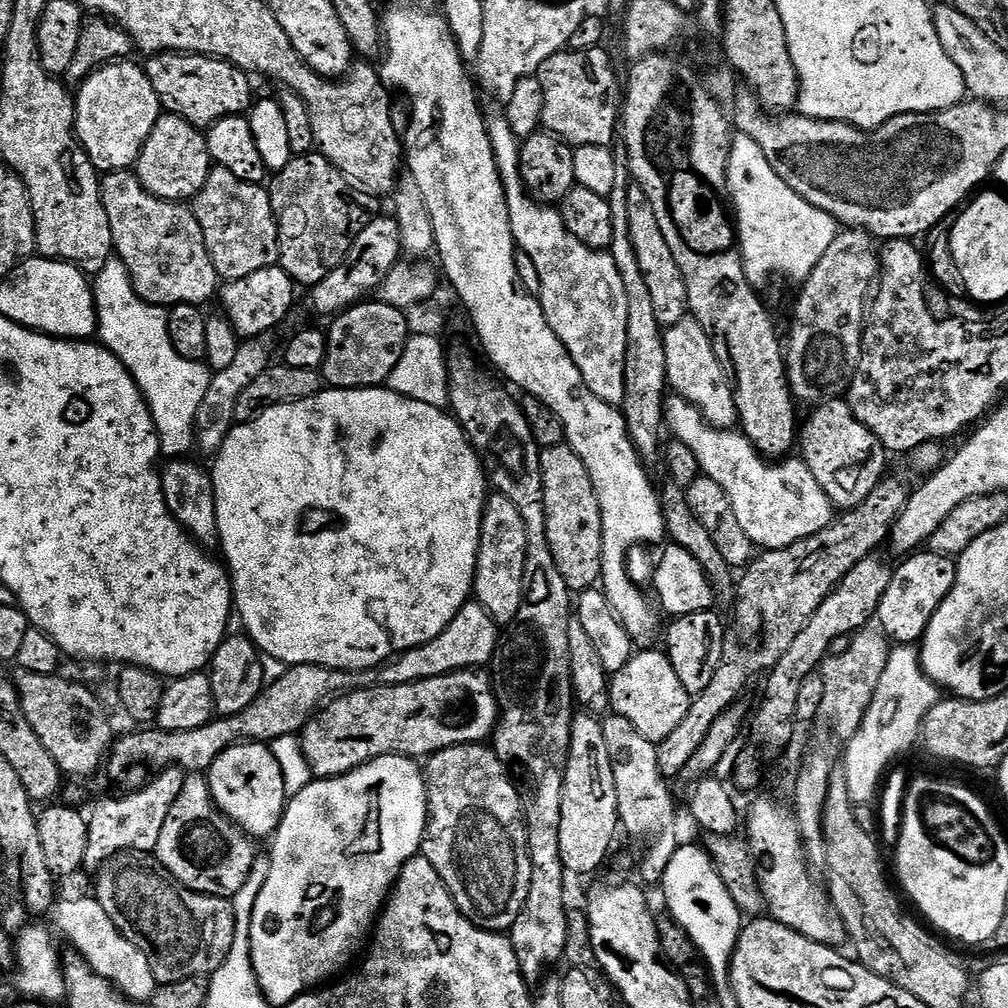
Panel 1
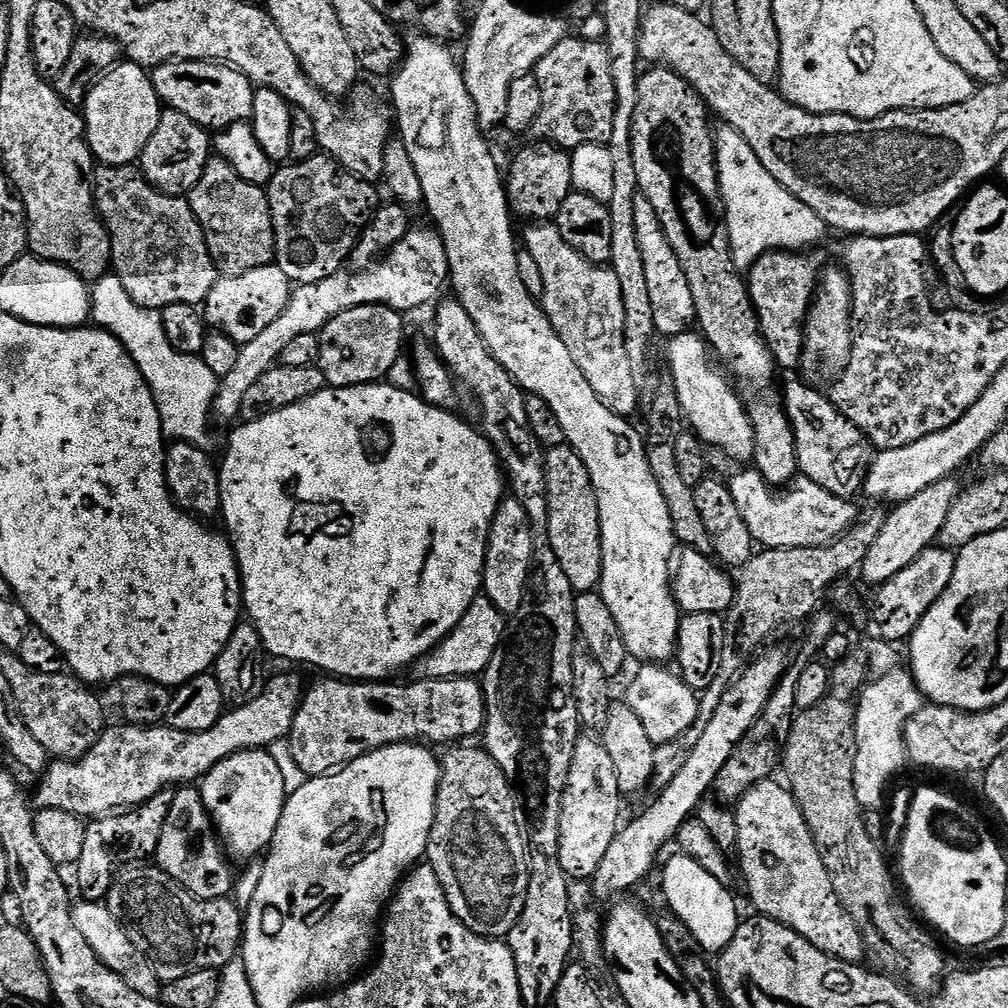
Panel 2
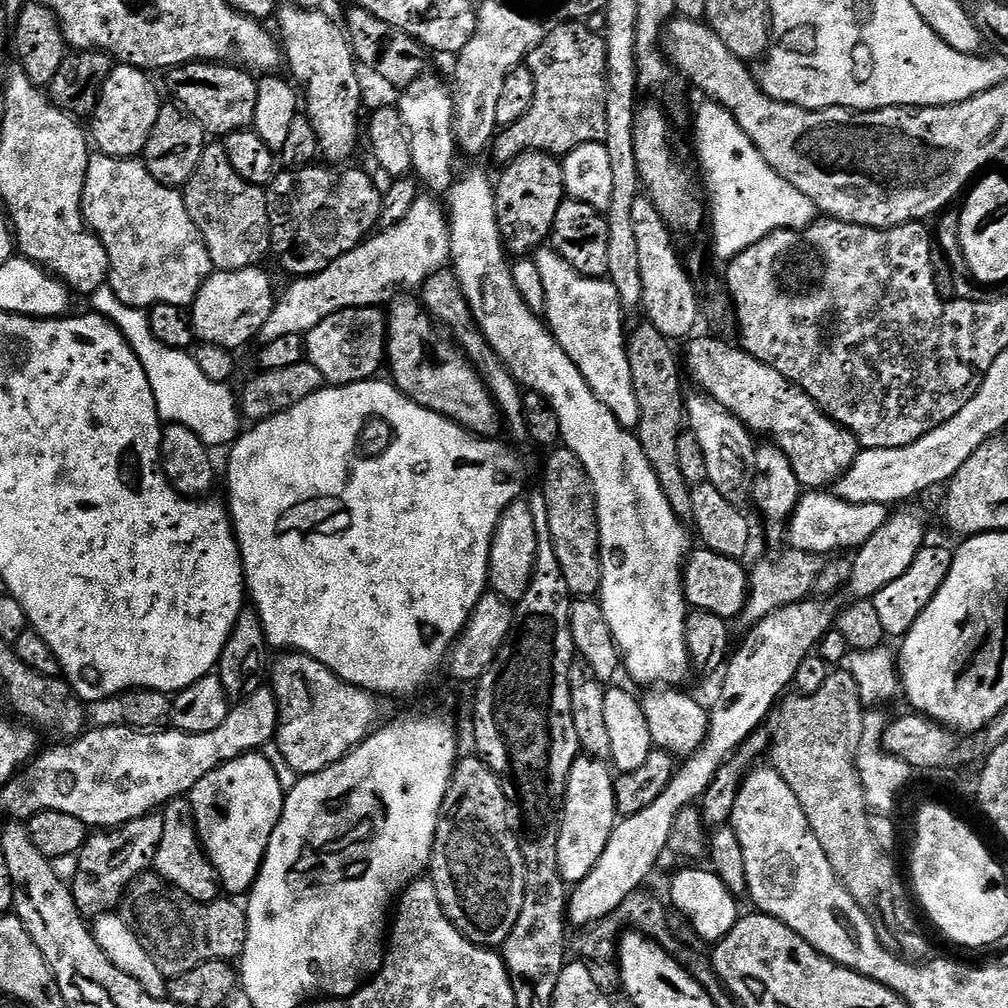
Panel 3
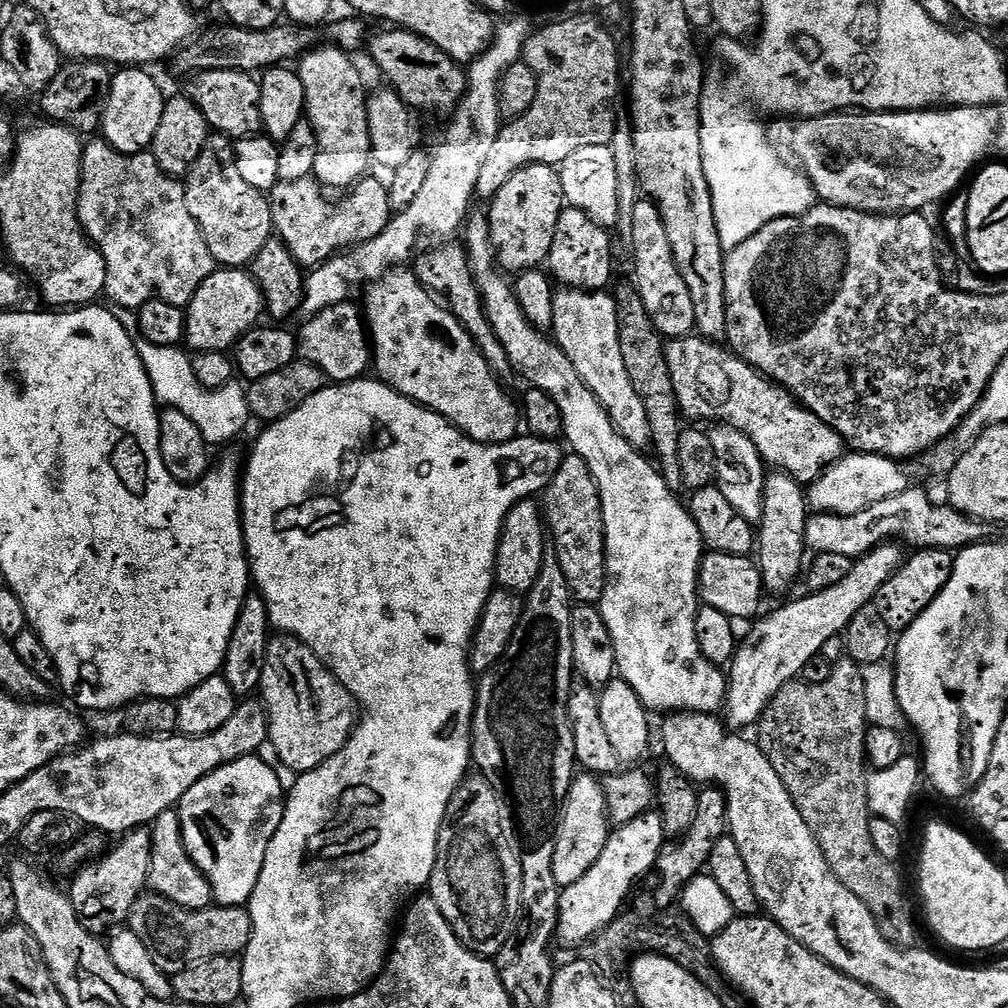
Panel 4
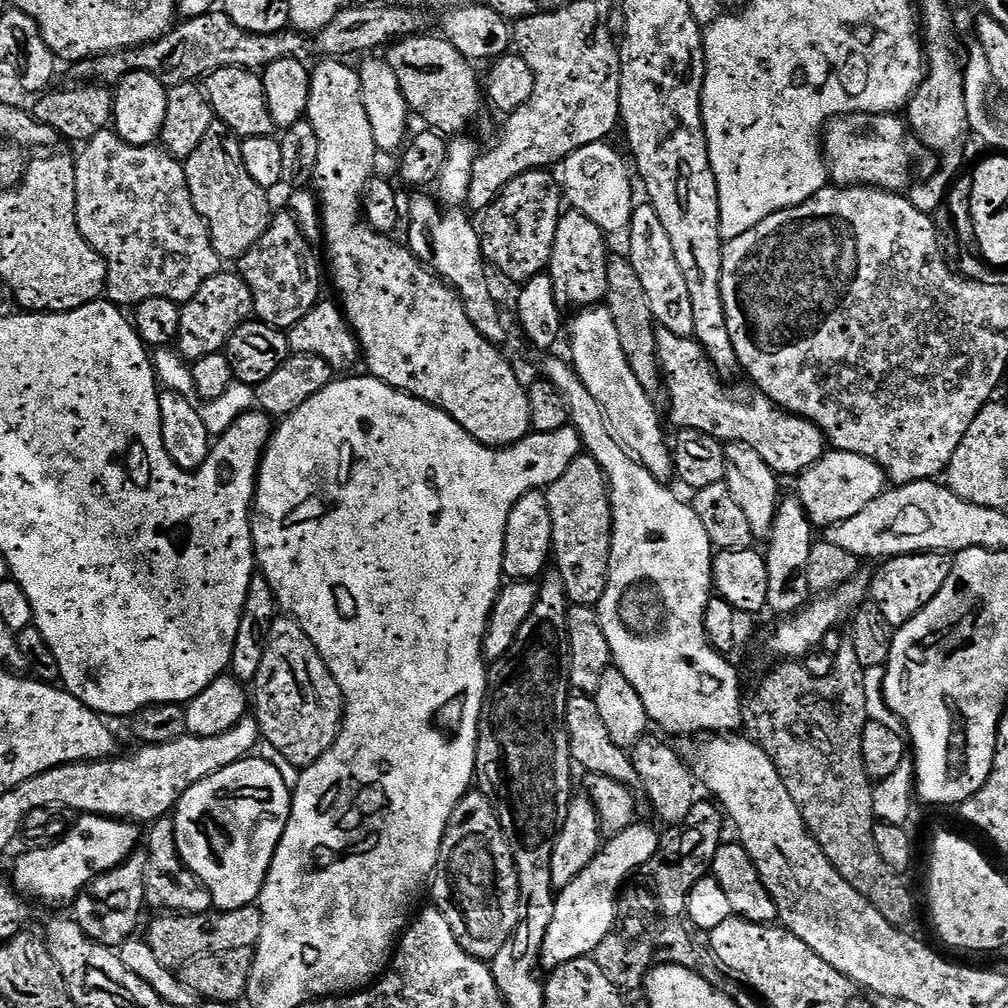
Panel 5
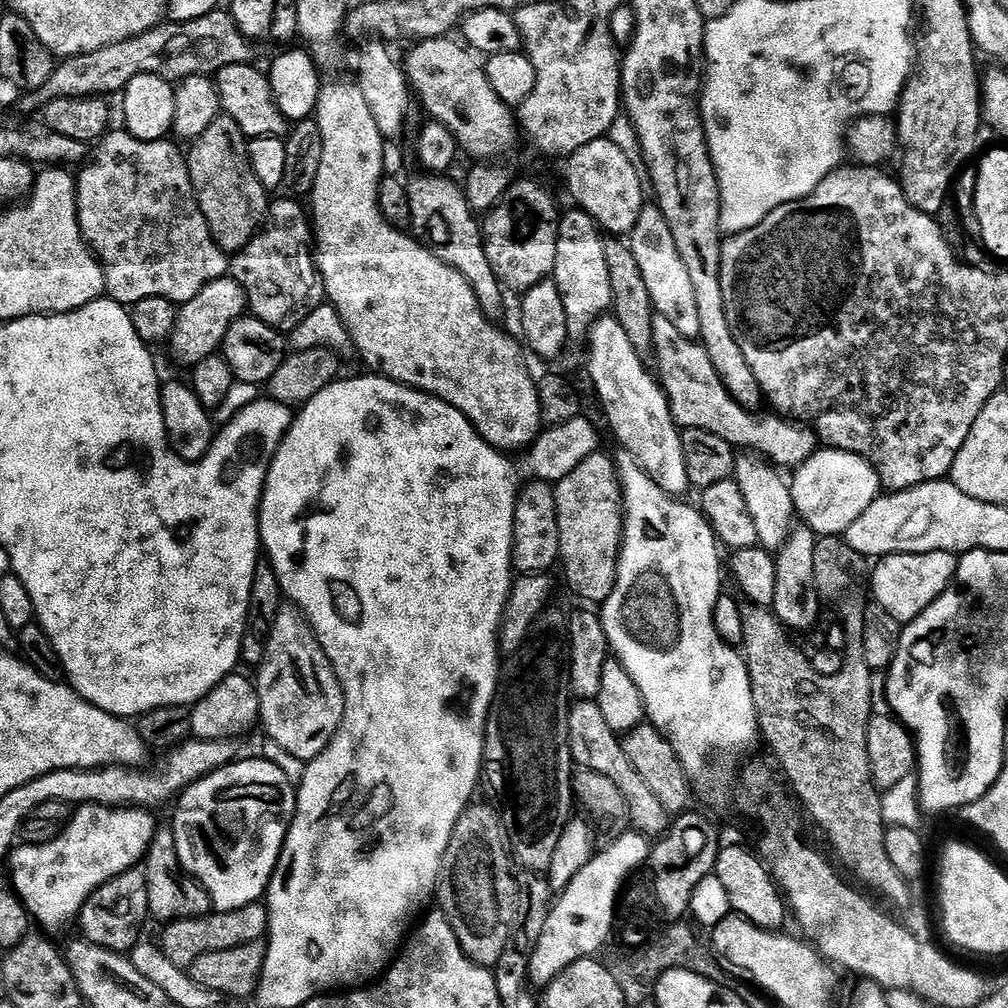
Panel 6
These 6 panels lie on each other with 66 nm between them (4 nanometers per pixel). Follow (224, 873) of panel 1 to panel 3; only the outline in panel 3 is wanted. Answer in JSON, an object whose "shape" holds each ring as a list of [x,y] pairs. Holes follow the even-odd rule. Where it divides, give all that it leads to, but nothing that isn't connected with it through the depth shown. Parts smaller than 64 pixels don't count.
{"shape":[[[191,799],[168,801],[162,809],[162,815],[164,825],[162,826],[162,842],[158,846],[154,865],[155,875],[162,877],[166,883],[192,900],[203,904],[213,903],[221,895],[222,885],[214,866],[208,861],[208,855],[204,853],[204,843],[201,842],[196,829]]]}

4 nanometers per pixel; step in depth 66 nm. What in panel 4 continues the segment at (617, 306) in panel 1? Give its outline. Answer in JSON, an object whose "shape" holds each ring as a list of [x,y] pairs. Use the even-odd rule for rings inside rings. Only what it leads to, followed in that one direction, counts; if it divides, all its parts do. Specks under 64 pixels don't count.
{"shape":[[[565,287],[556,292],[552,325],[556,332],[555,343],[568,355],[588,389],[600,399],[616,432],[637,449],[647,449],[652,442],[650,418],[646,416],[646,406],[642,404],[638,390],[634,390],[634,382],[630,382],[626,362],[622,362],[615,299],[607,291],[583,292],[580,288]]]}

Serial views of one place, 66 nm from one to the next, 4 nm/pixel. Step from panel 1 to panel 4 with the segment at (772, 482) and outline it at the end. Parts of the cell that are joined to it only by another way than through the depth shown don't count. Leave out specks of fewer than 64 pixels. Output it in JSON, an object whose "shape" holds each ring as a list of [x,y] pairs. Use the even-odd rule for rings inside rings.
{"shape":[[[909,486],[905,492],[894,494],[882,502],[874,502],[874,506],[866,506],[866,510],[858,514],[839,516],[833,512],[816,512],[809,515],[804,542],[816,554],[829,552],[859,558],[879,544],[896,541],[905,545],[917,544],[915,547],[920,550],[959,550],[969,544],[981,543],[987,532],[990,532],[989,525],[973,520],[947,503],[935,504],[922,489]]]}

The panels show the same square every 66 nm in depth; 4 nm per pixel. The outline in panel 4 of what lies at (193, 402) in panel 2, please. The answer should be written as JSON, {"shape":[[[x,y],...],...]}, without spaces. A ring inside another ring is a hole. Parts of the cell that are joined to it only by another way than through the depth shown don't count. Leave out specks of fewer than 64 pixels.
{"shape":[[[148,346],[143,349],[142,355],[148,366],[148,377],[152,380],[152,389],[156,392],[157,401],[164,408],[182,410],[202,430],[210,446],[224,444],[227,440],[234,439],[247,426],[250,413],[248,393],[243,383],[240,385],[238,382],[231,382],[216,391],[204,388],[202,382],[195,376],[193,361],[189,353],[180,348]]]}

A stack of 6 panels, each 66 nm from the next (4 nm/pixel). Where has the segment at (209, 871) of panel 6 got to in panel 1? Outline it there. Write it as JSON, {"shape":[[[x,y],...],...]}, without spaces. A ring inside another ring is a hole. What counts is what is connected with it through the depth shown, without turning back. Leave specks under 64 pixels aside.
{"shape":[[[241,742],[232,745],[207,769],[208,789],[220,811],[232,823],[253,838],[271,837],[284,816],[286,797],[282,769],[271,747],[264,742]]]}

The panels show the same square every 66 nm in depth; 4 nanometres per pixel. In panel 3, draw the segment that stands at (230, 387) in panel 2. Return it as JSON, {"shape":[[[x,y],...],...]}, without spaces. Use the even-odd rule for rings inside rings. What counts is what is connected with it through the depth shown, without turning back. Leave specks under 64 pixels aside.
{"shape":[[[424,194],[417,195],[414,206],[410,206],[410,214],[398,224],[391,225],[387,230],[379,234],[373,234],[364,241],[351,248],[342,258],[338,258],[326,270],[322,270],[313,276],[301,276],[291,281],[292,285],[288,289],[279,293],[274,310],[270,318],[266,318],[266,326],[262,326],[259,339],[264,344],[274,342],[274,338],[286,338],[286,334],[304,336],[322,318],[330,318],[330,314],[338,314],[338,310],[347,308],[374,308],[383,305],[383,300],[391,301],[392,292],[399,288],[423,289],[424,283],[431,276],[438,272],[443,272],[449,267],[452,258],[452,226],[448,219],[448,214],[443,203]]]}

